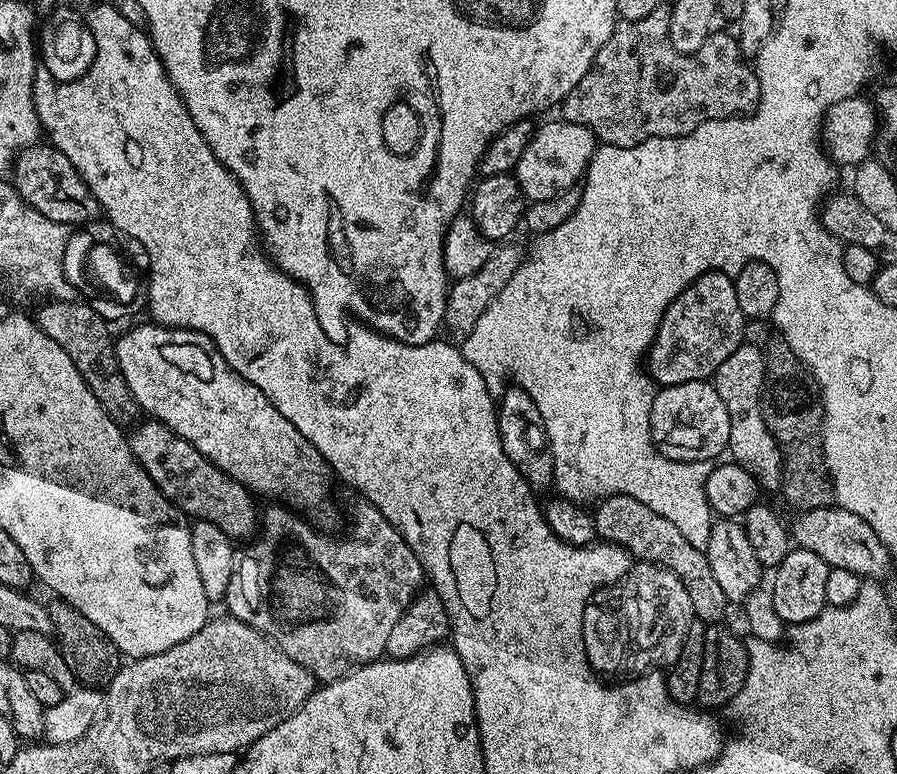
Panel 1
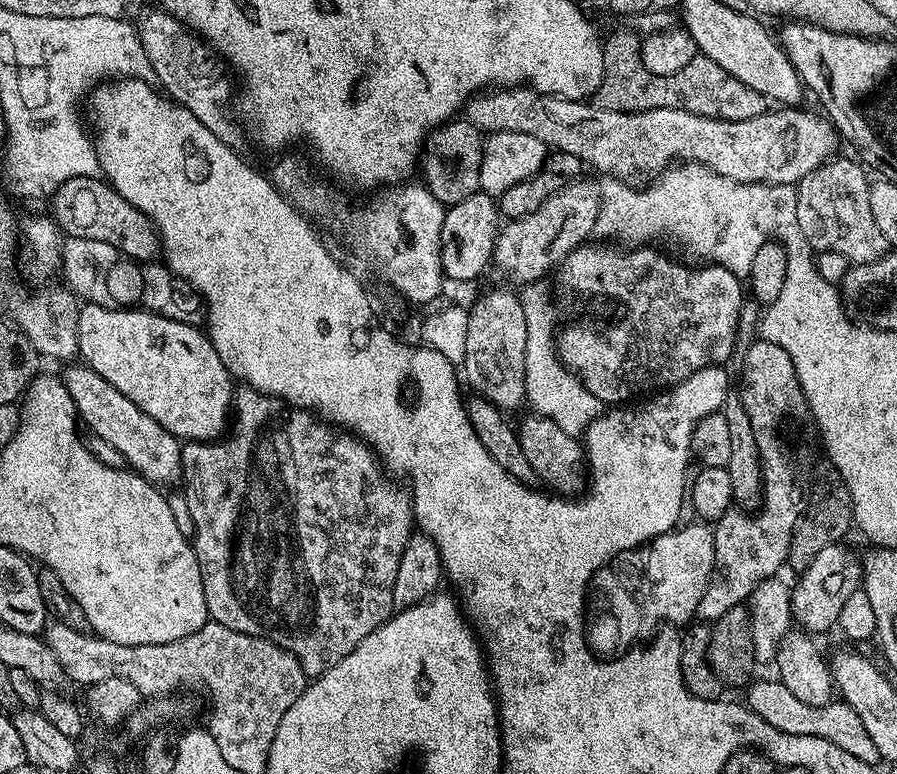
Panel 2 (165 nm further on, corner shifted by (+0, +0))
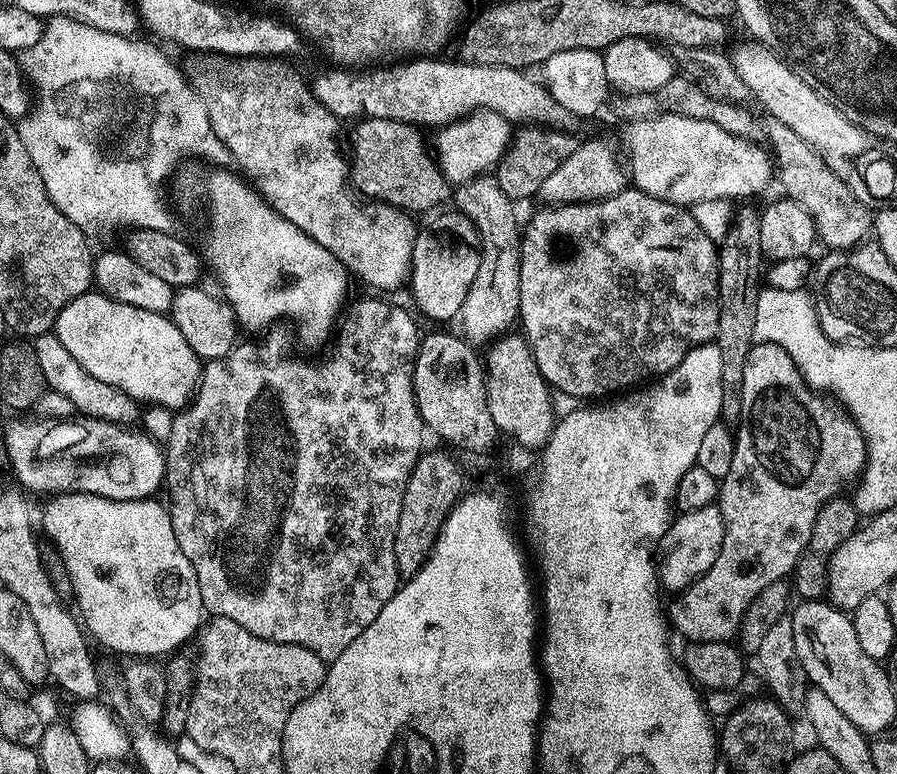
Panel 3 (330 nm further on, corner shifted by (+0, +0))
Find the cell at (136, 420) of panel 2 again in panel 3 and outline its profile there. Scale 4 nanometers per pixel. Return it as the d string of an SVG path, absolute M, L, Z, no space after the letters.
M55 331L35 337L31 341L30 347L36 355L38 366L42 366L42 378L45 385L62 394L63 397L70 398L81 417L90 420L105 420L111 424L125 426L133 423L132 419L136 416L136 408L138 409L137 401L132 400L130 394L118 390L118 386L106 386L106 382L94 378L94 374L82 370L82 366L78 366L78 362L74 362L70 350L66 350L66 346L62 346L62 342L58 342Z

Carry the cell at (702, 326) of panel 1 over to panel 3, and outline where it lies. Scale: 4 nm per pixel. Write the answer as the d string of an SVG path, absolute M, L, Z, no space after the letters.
M629 186L623 192L606 196L598 200L590 200L579 204L557 204L555 206L544 206L541 212L536 212L525 223L522 228L520 237L520 315L519 323L524 323L522 335L527 340L528 345L532 348L534 354L534 362L538 362L538 370L542 374L544 381L548 383L557 393L565 392L568 396L592 396L588 398L608 398L613 394L623 393L625 390L631 389L633 386L639 385L641 382L651 381L653 378L665 376L670 370L674 370L674 366L678 366L678 362L682 362L682 358L686 358L686 354L692 348L698 347L699 344L711 344L716 339L716 331L718 330L718 310L720 309L720 254L718 251L717 241L712 240L706 234L706 230L702 230L702 226L698 226L696 217L692 215L687 207L671 204L662 198L654 198L650 194L641 192L635 186Z

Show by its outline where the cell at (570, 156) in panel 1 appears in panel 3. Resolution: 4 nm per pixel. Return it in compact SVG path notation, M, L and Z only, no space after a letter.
M475 110L443 125L437 132L440 133L436 136L435 163L449 185L459 186L495 169L508 149L513 129L509 121L503 120L497 112Z

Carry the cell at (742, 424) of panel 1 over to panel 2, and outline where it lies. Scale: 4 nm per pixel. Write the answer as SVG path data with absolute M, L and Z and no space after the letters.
M767 338L753 339L743 352L738 395L742 406L746 406L746 414L750 414L754 442L758 442L764 494L755 511L729 510L715 521L712 537L716 567L696 611L696 616L704 622L715 622L726 610L744 604L758 582L768 580L781 571L780 567L785 567L790 538L806 507L814 475L812 448L804 429L810 424L810 413L790 354Z

